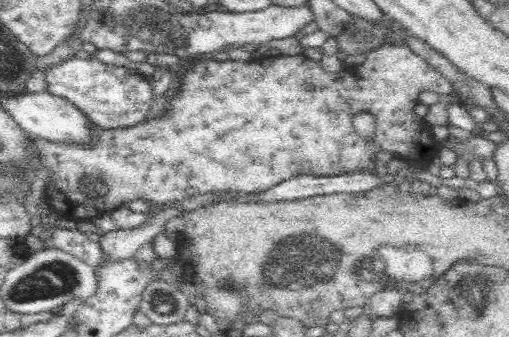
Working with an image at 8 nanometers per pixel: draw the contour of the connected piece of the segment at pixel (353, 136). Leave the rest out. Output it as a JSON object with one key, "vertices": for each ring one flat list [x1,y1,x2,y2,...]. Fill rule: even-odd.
{"vertices":[[390,44,379,45,376,49,372,48,367,52,366,59,361,66,357,66,355,74,351,70,341,69,339,72,329,72,320,63,314,62,303,54,300,55,278,55,275,57,261,56,259,59,252,59,248,62,241,62,228,59,227,61,217,61,213,58,197,58,183,69,177,81,180,83,176,89,176,94,171,100,171,114,163,120,162,118,151,118,135,124,133,128,117,128,117,130,99,129,100,142,93,148,77,147,77,145,59,145,47,143,47,140,36,139,37,147,41,151,41,161,47,169,53,171,55,182,49,182,45,187,44,202,51,210,57,212,65,224,73,224,77,219,91,219,99,217,105,213,111,212,115,207,121,206,125,201,134,198,145,198,153,200,155,205,167,201,185,201,192,200,195,195,221,192,222,190,233,190,237,192,261,192,283,182,294,176,309,174,309,176,339,176,339,174,353,174,353,172,366,172,367,174,377,174,377,152,389,152,394,157,425,168,427,162,431,162,435,156,439,156,442,141,438,141,434,136,435,128,427,124,423,117,415,114,415,106,419,104,419,96,423,92,435,92,441,99,448,99,454,94,452,84,434,68,431,68,419,55,415,54,409,47,391,46],[231,112,239,112,241,118,221,118,229,116],[359,112,369,112,377,118,377,130,373,138,361,138,353,130,353,118]]}

